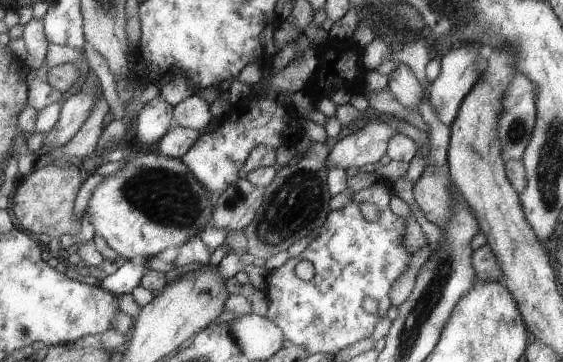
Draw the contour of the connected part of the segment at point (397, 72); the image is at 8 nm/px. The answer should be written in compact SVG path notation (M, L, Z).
M400 61L398 63L396 69L388 76L388 89L404 107L417 109L425 89L408 64Z

